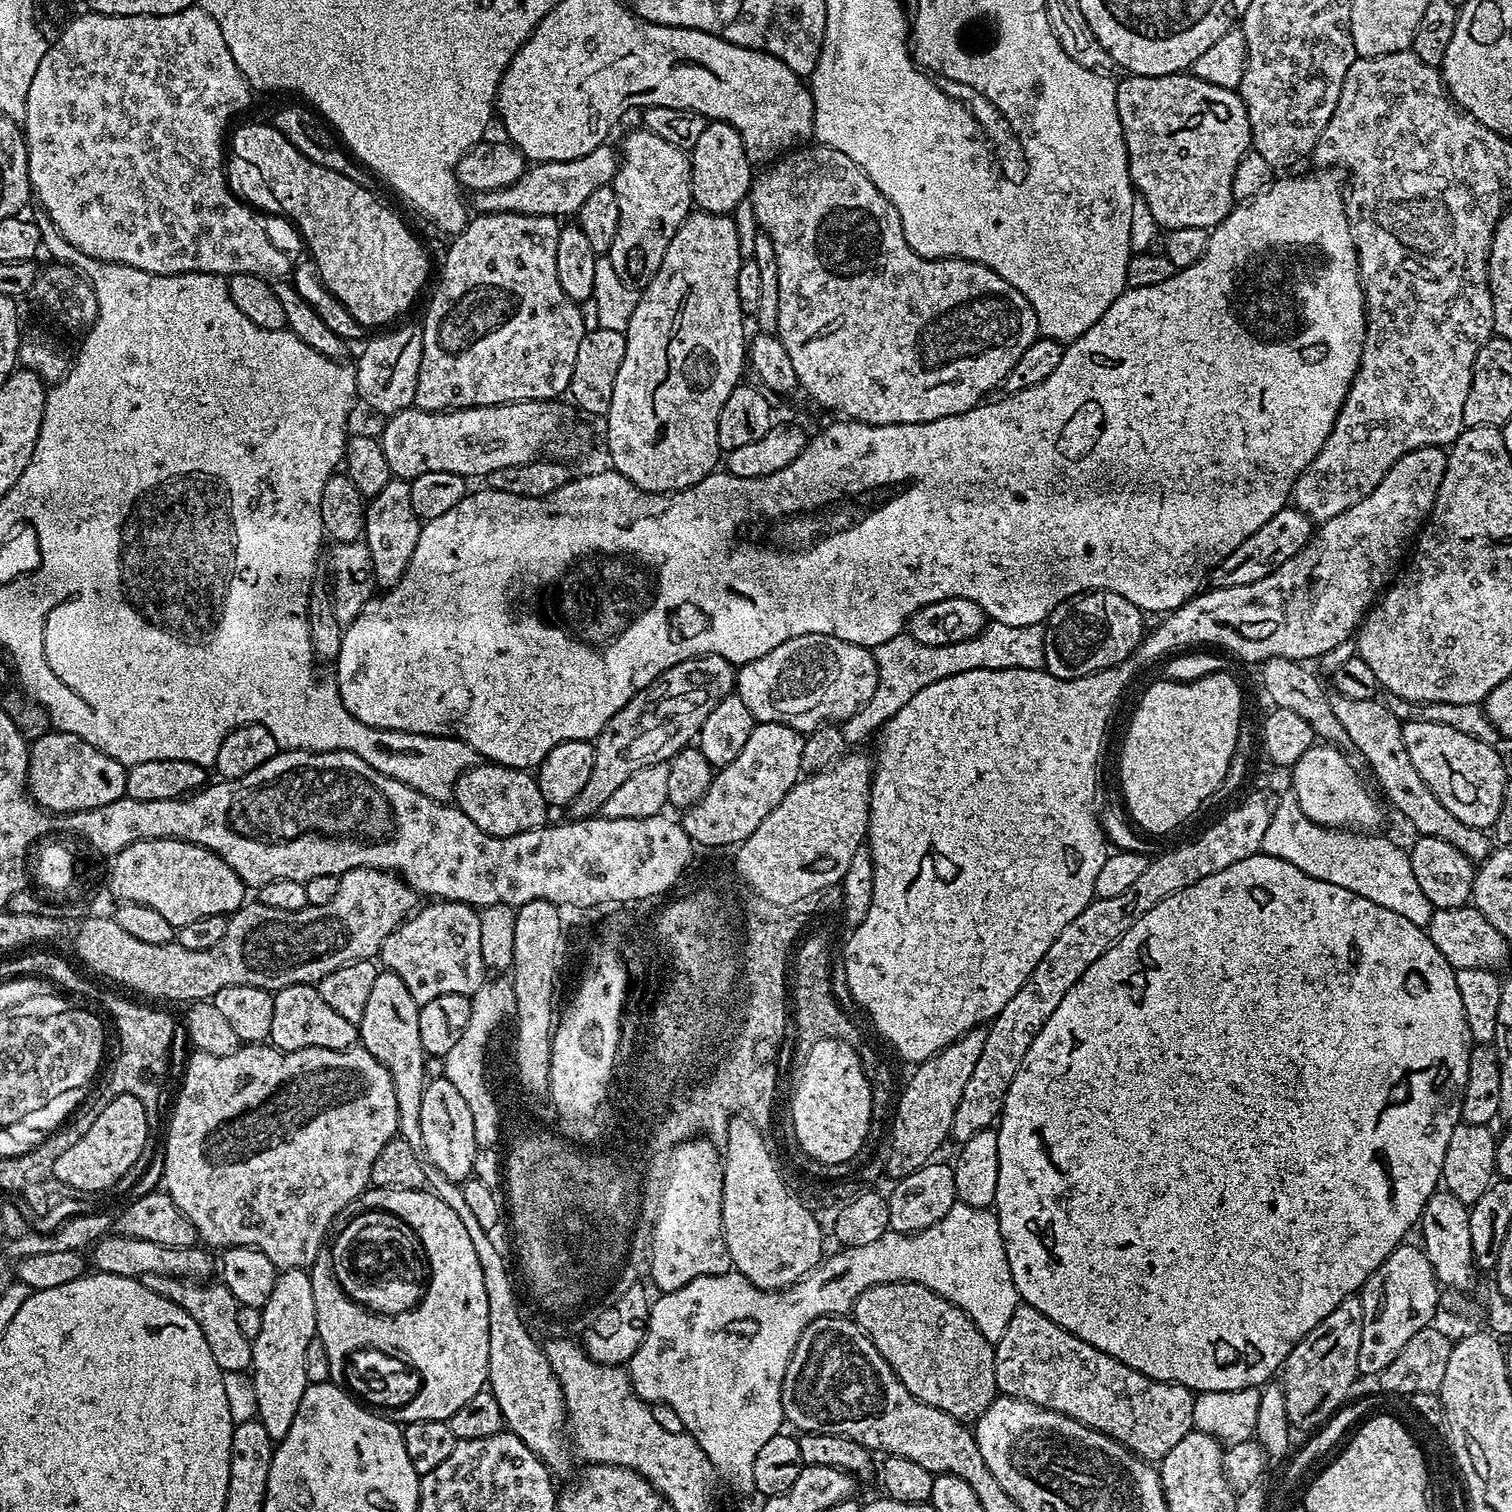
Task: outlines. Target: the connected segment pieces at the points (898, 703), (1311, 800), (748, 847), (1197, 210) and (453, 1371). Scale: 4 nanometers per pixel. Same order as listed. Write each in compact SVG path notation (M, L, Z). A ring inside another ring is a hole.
M995 622L985 623L983 630L974 638L946 646L926 646L913 636L901 634L882 642L874 649L878 686L870 702L862 705L839 725L845 745L860 744L867 736L872 737L883 727L885 721L906 706L918 690L942 678L954 674L966 674L966 670L1002 670L1003 668L1044 668L1044 629L1041 625L1006 626Z
M1316 742L1290 769L1292 775L1291 795L1295 796L1302 814L1315 824L1343 827L1351 826L1356 830L1372 830L1380 820L1380 810L1372 801L1370 793L1364 789L1358 773L1352 769L1347 758L1340 753L1339 747L1328 742Z
M845 754L833 768L809 775L794 785L786 798L782 798L782 802L778 802L778 806L766 814L758 830L754 830L754 834L750 834L750 838L735 849L740 856L740 872L747 877L755 893L761 893L772 901L785 902L805 896L813 889L839 885L846 870L850 870L850 858L854 858L868 834L868 793L871 787L869 757L867 760L864 756L852 754Z
M1188 72L1161 76L1125 75L1117 83L1118 118L1122 122L1133 189L1146 200L1154 222L1164 230L1198 226L1213 229L1234 207L1232 183L1238 162L1252 148L1252 131L1239 91L1212 85Z
M369 1186L365 1188L360 1196L358 1204L364 1210L389 1212L398 1218L402 1218L402 1222L406 1222L406 1226L410 1226L410 1230L414 1230L414 1234L419 1238L421 1246L424 1247L424 1258L428 1262L428 1271L430 1273L426 1281L427 1295L419 1304L408 1311L408 1320L400 1320L400 1324L396 1324L396 1348L404 1348L404 1352L408 1352L408 1356L412 1356L412 1360L416 1360L416 1364L420 1364L420 1368L424 1368L424 1376L428 1376L428 1384L424 1384L424 1392L420 1392L420 1396L416 1396L416 1404L408 1404L408 1408L404 1408L404 1412L396 1412L396 1417L392 1421L399 1426L410 1422L422 1422L423 1420L443 1420L446 1422L452 1417L454 1410L459 1410L469 1398L474 1398L474 1394L485 1391L488 1384L488 1359L490 1358L489 1315L487 1314L486 1287L483 1281L482 1269L478 1264L477 1251L474 1250L474 1245L470 1242L469 1232L467 1232L465 1226L462 1226L462 1221L458 1218L458 1214L431 1190L425 1190L424 1188L402 1190L401 1188L373 1188ZM432 1296L444 1297L441 1298L439 1304Z

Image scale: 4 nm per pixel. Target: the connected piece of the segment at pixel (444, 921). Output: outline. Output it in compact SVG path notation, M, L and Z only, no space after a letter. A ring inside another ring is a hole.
M428 903L424 909L421 907L415 914L409 915L385 938L378 960L384 963L385 969L401 978L414 1002L419 1005L433 998L442 998L442 994L471 996L486 979L481 953L480 912L470 904Z

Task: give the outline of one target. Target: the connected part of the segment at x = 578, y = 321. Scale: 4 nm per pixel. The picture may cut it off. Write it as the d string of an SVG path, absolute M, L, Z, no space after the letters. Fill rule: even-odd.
M524 213L476 214L468 224L460 229L460 235L451 241L448 253L444 256L444 265L440 268L440 281L436 284L436 293L428 304L428 313L422 319L424 341L422 342L422 366L418 366L418 390L415 407L427 412L447 412L457 408L481 408L495 404L516 404L519 400L555 401L555 396L565 395L574 374L574 360L577 357L578 344L586 331L581 305L569 298L558 282L558 234L561 221L555 216L527 216Z

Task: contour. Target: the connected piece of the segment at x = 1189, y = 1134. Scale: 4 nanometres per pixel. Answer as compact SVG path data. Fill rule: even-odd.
M1257 854L1257 855L1254 855L1254 856L1251 856L1251 857L1250 857L1250 858L1242 858L1242 862L1234 862L1234 864L1233 864L1233 865L1232 865L1232 866L1226 866L1226 870L1218 870L1218 874L1210 874L1210 875L1209 875L1209 876L1207 876L1207 877L1206 877L1206 878L1202 878L1202 879L1201 879L1201 880L1199 880L1199 881L1198 881L1198 882L1194 882L1194 883L1193 883L1193 884L1191 884L1191 885L1190 885L1190 886L1186 886L1186 887L1185 887L1185 888L1183 888L1183 889L1182 889L1182 890L1181 890L1181 892L1175 892L1175 893L1174 893L1174 894L1170 894L1170 895L1169 895L1169 896L1167 896L1167 897L1166 897L1166 899L1165 899L1165 900L1163 900L1163 901L1162 901L1162 902L1158 902L1158 903L1157 903L1157 904L1155 904L1155 905L1154 905L1154 907L1152 907L1152 908L1151 908L1151 909L1150 909L1150 910L1146 910L1146 914L1142 914L1142 918L1138 918L1138 919L1137 919L1137 920L1136 920L1136 921L1135 921L1135 922L1134 922L1134 926L1130 926L1130 930L1126 930L1126 934L1122 934L1122 938L1121 938L1121 939L1120 939L1120 940L1117 940L1117 941L1116 941L1116 943L1114 943L1114 944L1111 944L1111 946L1110 946L1110 947L1109 947L1109 948L1108 948L1108 949L1107 949L1107 950L1106 950L1106 954L1102 954L1102 958L1098 958L1098 959L1097 959L1097 960L1095 960L1095 962L1093 962L1093 963L1092 963L1092 965L1090 965L1090 967L1089 967L1089 968L1088 968L1088 969L1087 969L1087 970L1086 970L1086 974L1082 974L1082 978L1078 978L1078 982L1074 982L1074 986L1070 986L1070 990L1066 990L1066 998L1062 998L1062 1002L1058 1002L1058 1006L1057 1006L1057 1008L1055 1008L1055 1010L1054 1010L1054 1014L1050 1014L1050 1018L1046 1018L1046 1022L1045 1022L1045 1023L1044 1023L1044 1025L1042 1025L1042 1027L1041 1027L1041 1028L1039 1028L1039 1030L1037 1030L1037 1032L1036 1032L1036 1037L1035 1037L1035 1038L1034 1038L1034 1042L1030 1042L1030 1050L1026 1050L1026 1054L1025 1054L1025 1055L1024 1055L1024 1057L1023 1057L1023 1058L1022 1058L1022 1062L1021 1062L1021 1063L1020 1063L1020 1065L1019 1065L1019 1066L1018 1066L1018 1070L1017 1070L1017 1071L1016 1071L1016 1073L1015 1073L1015 1074L1014 1074L1014 1078L1013 1078L1013 1079L1012 1079L1012 1081L1011 1081L1011 1082L1010 1082L1010 1086L1009 1086L1009 1087L1008 1087L1008 1089L1007 1089L1007 1090L1006 1090L1006 1094L1005 1094L1005 1095L1004 1095L1004 1107L1003 1107L1003 1108L1001 1108L1001 1110L1000 1110L1000 1115L999 1115L999 1117L998 1117L998 1131L997 1131L997 1148L998 1148L998 1178L997 1178L997 1188L996 1188L996 1199L995 1199L995 1203L994 1203L994 1211L995 1211L995 1213L996 1213L996 1220L997 1220L997 1222L999 1222L999 1224L1000 1224L1000 1233L1001 1233L1001 1234L1002 1234L1002 1238L1003 1238L1003 1239L1004 1239L1004 1249L1005 1249L1005 1250L1006 1250L1006 1258L1007 1258L1007 1259L1008 1259L1008 1265L1009 1265L1009 1266L1010 1266L1010 1274L1011 1274L1011 1275L1012 1275L1012 1277L1013 1277L1013 1278L1014 1278L1014 1286L1015 1286L1015 1287L1016 1287L1016 1295L1017 1295L1017 1297L1019 1297L1019 1299L1020 1299L1020 1300L1021 1300L1021 1301L1023 1301L1023 1303L1026 1303L1026 1304L1029 1304L1029 1306L1030 1306L1030 1307L1031 1307L1031 1308L1033 1308L1033 1309L1034 1309L1034 1310L1038 1310L1038 1311L1039 1311L1039 1312L1041 1312L1041 1313L1042 1313L1042 1314L1046 1314L1046 1318L1050 1318L1050 1319L1051 1319L1051 1320L1052 1320L1052 1321L1053 1321L1053 1322L1055 1322L1055 1323L1056 1323L1056 1324L1057 1324L1057 1325L1058 1325L1058 1326L1062 1326L1062 1327L1063 1327L1063 1328L1064 1328L1064 1329L1066 1329L1066 1331L1068 1331L1068 1332L1069 1332L1069 1333L1070 1333L1070 1334L1074 1334L1074 1335L1075 1335L1075 1336L1077 1336L1077 1337L1078 1337L1078 1338L1082 1338L1082 1339L1083 1339L1083 1340L1085 1340L1085 1341L1086 1341L1086 1342L1087 1342L1087 1343L1088 1343L1088 1344L1089 1344L1089 1345L1090 1345L1090 1346L1094 1346L1094 1347L1095 1347L1095 1348L1097 1348L1097 1349L1098 1349L1098 1350L1102 1350L1102 1351L1103 1351L1103 1352L1105 1352L1105 1353L1106 1353L1106 1354L1110 1354L1110 1355L1111 1355L1111 1356L1113 1356L1113 1357L1114 1357L1114 1359L1115 1359L1115 1360L1117 1360L1117 1361L1118 1361L1118 1362L1122 1362L1122 1363L1123 1363L1123 1364L1125 1364L1125 1365L1126 1365L1126 1366L1130 1366L1130 1367L1131 1367L1131 1368L1133 1368L1133 1369L1134 1369L1134 1370L1138 1370L1138 1371L1139 1371L1139 1372L1141 1372L1141 1374L1142 1374L1142 1375L1143 1375L1143 1376L1149 1376L1149 1377L1150 1377L1150 1379L1152 1379L1152 1380L1166 1380L1166 1381L1168 1381L1168 1383L1169 1383L1169 1384L1181 1384L1181 1385L1182 1385L1182 1386L1186 1386L1186 1387L1187 1387L1187 1388L1191 1388L1191 1389L1192 1389L1192 1391L1193 1391L1193 1393L1196 1393L1196 1394L1199 1394L1199 1393L1204 1393L1204 1392L1210 1392L1210 1391L1228 1391L1228 1392L1230 1392L1230 1391L1240 1391L1240 1390L1242 1390L1242 1389L1243 1389L1243 1388L1260 1388L1260 1387L1261 1387L1261 1386L1263 1386L1263 1385L1265 1385L1265 1384L1267 1384L1267 1383L1269 1383L1269 1381L1271 1381L1271 1380L1272 1380L1272 1379L1273 1379L1273 1377L1275 1377L1275 1376L1272 1376L1272 1375L1274 1375L1274 1374L1275 1374L1275 1372L1276 1372L1276 1371L1277 1371L1277 1372L1276 1372L1276 1375L1277 1375L1277 1373L1279 1373L1279 1372L1280 1372L1280 1371L1281 1371L1281 1369L1283 1369L1283 1368L1284 1368L1284 1367L1285 1367L1285 1365L1287 1365L1287 1362L1288 1362L1288 1356L1289 1356L1289 1354L1291 1354L1291 1353L1292 1353L1292 1351L1293 1351L1293 1350L1294 1350L1294 1346L1295 1346L1295 1345L1296 1345L1296 1344L1297 1344L1297 1343L1298 1343L1298 1342L1302 1342L1302 1338L1306 1338L1306 1334L1310 1334L1310 1330L1314 1330L1314 1326L1318 1326L1318 1322L1322 1322L1322 1318L1326 1318L1326 1314L1330 1314L1330 1313L1331 1313L1331 1312L1332 1312L1332 1311L1333 1311L1333 1310L1334 1310L1334 1306L1338 1306L1338 1305L1339 1305L1339 1304L1341 1304L1341 1302L1342 1302L1342 1301L1344 1301L1344 1300L1345 1300L1345 1298L1347 1298L1347 1297L1348 1297L1348 1296L1356 1296L1356 1295L1357 1295L1357 1293L1359 1293L1359 1291L1360 1291L1360 1289L1361 1289L1361 1288L1363 1288L1363 1287L1364 1287L1364 1284L1365 1284L1365 1283L1366 1283L1366 1281L1368 1281L1368 1279L1369 1279L1369 1278L1370 1278L1370 1274L1374 1274L1374 1270L1378 1270L1378 1266L1382 1266L1382 1262L1386 1262L1386 1258L1387 1258L1387 1257L1388 1257L1388 1256L1389 1256L1389 1254L1390 1254L1390 1253L1391 1253L1391 1252L1392 1252L1392 1251L1393 1251L1393 1250L1394 1250L1394 1249L1396 1249L1396 1248L1397 1248L1397 1246L1398 1246L1398 1245L1399 1245L1399 1244L1403 1244L1403 1243L1405 1243L1405 1240L1406 1240L1406 1237L1407 1237L1407 1236L1404 1236L1404 1235L1406 1235L1406 1234L1407 1234L1407 1232L1408 1232L1408 1231L1410 1231L1410 1230L1411 1230L1411 1228L1412 1228L1412 1231L1413 1231L1413 1229L1415 1229L1415 1228L1416 1228L1416 1227L1417 1227L1417 1225L1419 1225L1419 1222L1420 1222L1420 1218L1421 1218L1421 1216L1423 1216L1423 1214L1424 1214L1424 1207L1425 1207L1425 1206L1426 1206L1426 1202L1427 1202L1427 1201L1428 1201L1428 1199L1430 1199L1430 1198L1431 1198L1431 1197L1432 1197L1432 1196L1433 1196L1433 1194L1434 1194L1434 1193L1435 1193L1435 1192L1437 1192L1437 1190L1438 1190L1438 1189L1439 1189L1439 1188L1440 1188L1440 1187L1441 1187L1441 1184L1442 1184L1442 1183L1441 1183L1441 1176L1442 1176L1442 1174L1443 1174L1443 1158L1445 1158L1445 1157L1446 1157L1446 1150L1447 1150L1447 1146L1448 1146L1448 1145L1449 1145L1449 1141L1450 1141L1450 1138L1451 1138L1451 1135L1452 1135L1452 1133L1453 1133L1453 1132L1454 1132L1454 1128L1455 1128L1455 1127L1456 1127L1456 1126L1458 1126L1458 1125L1459 1125L1459 1124L1460 1124L1460 1123L1462 1123L1462 1121L1461 1121L1461 1119L1460 1119L1460 1107L1461 1107L1461 1106L1462 1106L1462 1094L1463 1094L1463 1093L1464 1093L1464 1087L1465 1087L1465 1086L1466 1086L1466 1062L1467 1062L1467 1061L1468 1061L1468 1050L1469 1050L1469 1047L1470 1047L1470 1037L1469 1037L1469 1034L1468 1034L1468 1027L1467 1027L1467 1026L1466 1026L1466 1013L1464 1013L1464 1012L1463 1012L1463 1010L1462 1010L1462 998L1461 998L1461 997L1460 997L1460 995L1458 995L1458 982L1457 982L1457 981L1456 981L1456 969L1455 969L1455 968L1453 968L1453 967L1452 967L1452 964L1451 964L1451 963L1450 963L1450 962L1446 962L1446 958L1442 958L1442 954L1441 954L1441 953L1440 953L1440 951L1439 951L1439 950L1438 950L1438 946L1434 946L1434 942L1433 942L1433 941L1432 941L1432 939L1431 939L1431 938L1430 938L1430 937L1428 937L1428 934L1427 934L1427 931L1425 931L1425 929L1424 929L1424 928L1423 928L1423 927L1420 927L1420 926L1418 926L1418 925L1416 925L1416 924L1415 924L1415 923L1414 923L1414 922L1410 922L1410 920L1409 920L1409 919L1407 919L1407 918L1402 918L1402 914L1394 914L1394 910L1386 910L1386 906L1378 906L1378 902L1370 902L1370 898L1362 898L1362 897L1361 897L1361 896L1359 896L1359 895L1358 895L1358 894L1354 894L1354 893L1353 893L1353 892L1351 892L1351 891L1350 891L1350 890L1346 890L1346 889L1345 889L1345 888L1343 888L1343 887L1342 887L1342 886L1334 886L1334 882L1322 882L1322 881L1321 881L1321 880L1319 880L1319 879L1318 879L1318 878L1310 878L1310 874L1306 874L1306 873L1305 873L1305 872L1303 872L1303 871L1302 871L1302 870L1298 870L1298 866L1294 866L1294 865L1293 865L1293 864L1291 864L1291 863L1290 863L1290 862L1286 862L1286 861L1285 861L1285 860L1283 860L1283 859L1282 859L1282 858L1274 858L1274 857L1273 857L1273 856L1265 856L1265 855L1263 855L1263 854Z

